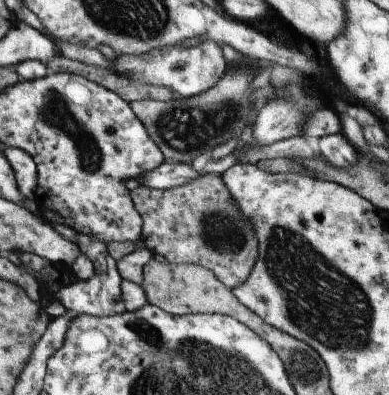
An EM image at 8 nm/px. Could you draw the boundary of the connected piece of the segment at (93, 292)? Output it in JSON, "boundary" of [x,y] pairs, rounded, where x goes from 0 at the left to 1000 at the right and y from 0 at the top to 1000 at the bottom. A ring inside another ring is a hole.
{"boundary":[[[90,527],[93,542],[100,544],[121,565],[157,567],[167,572],[172,582],[188,587],[193,597],[193,613],[198,613],[198,628],[234,663],[239,666],[239,704],[229,709],[211,706],[208,714],[190,714],[177,722],[147,729],[139,737],[111,737],[108,744],[118,759],[134,754],[136,765],[154,765],[170,785],[188,785],[198,795],[208,797],[234,797],[237,803],[270,803],[280,797],[298,797],[321,790],[321,775],[316,770],[316,744],[311,744],[311,711],[314,704],[301,694],[301,681],[296,678],[296,658],[275,643],[272,623],[265,613],[254,613],[249,603],[239,603],[234,592],[224,597],[219,587],[203,587],[203,582],[188,582],[188,572],[177,572],[167,562],[162,547],[152,547],[147,537],[131,537],[131,532],[105,532],[105,527]]]}

